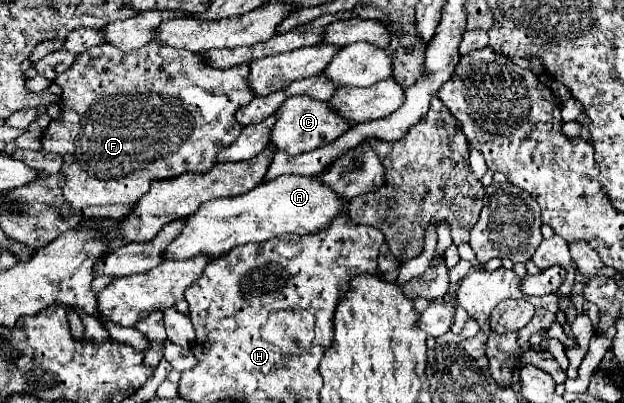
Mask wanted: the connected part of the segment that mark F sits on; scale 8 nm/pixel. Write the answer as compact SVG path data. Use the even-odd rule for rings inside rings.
M156 42L142 46L138 52L120 52L112 44L100 44L76 56L74 64L54 80L62 88L60 116L50 120L40 140L46 152L62 154L62 194L66 204L76 210L104 204L134 204L148 192L150 180L172 178L184 172L208 172L216 152L240 136L242 126L236 124L234 114L254 98L244 84L246 76L248 64L226 70L208 68L200 54Z

